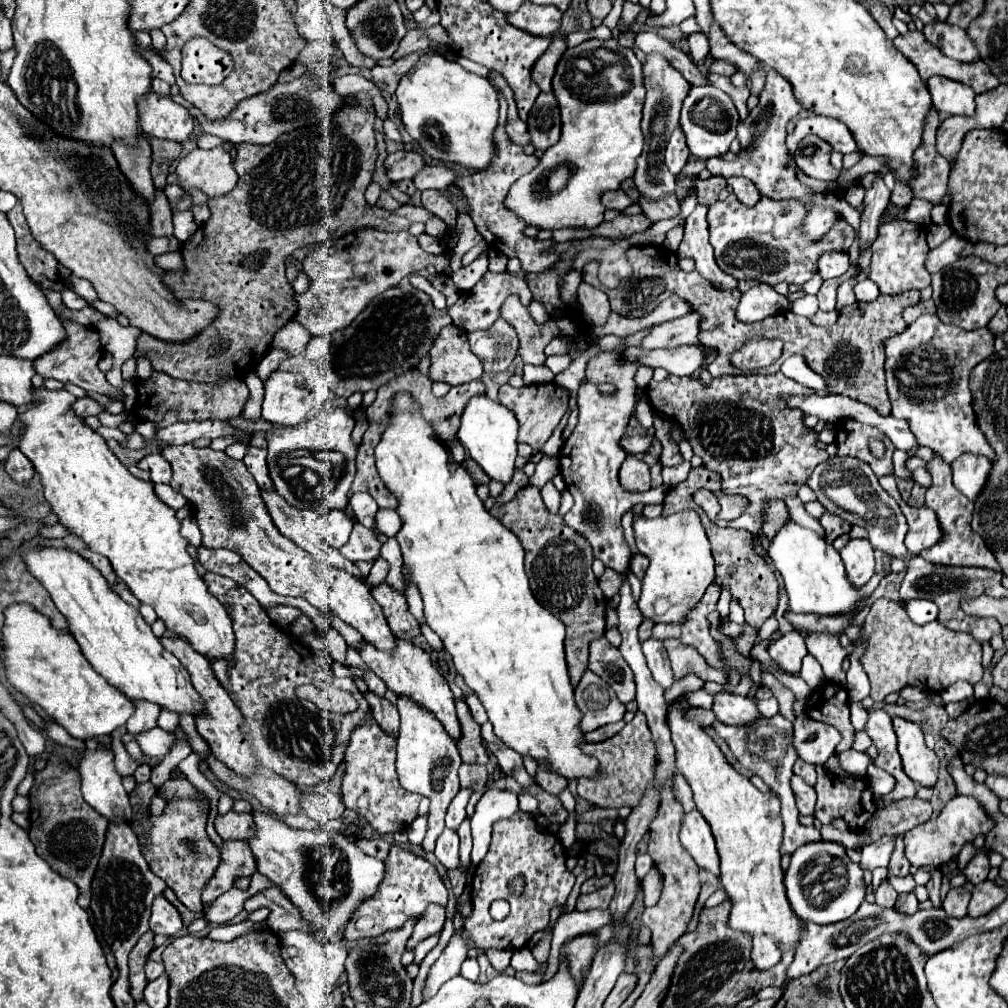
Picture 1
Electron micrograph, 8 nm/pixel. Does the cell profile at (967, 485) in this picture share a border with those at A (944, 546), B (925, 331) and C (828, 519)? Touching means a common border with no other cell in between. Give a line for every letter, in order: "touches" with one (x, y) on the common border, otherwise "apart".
A: touches (956, 487)
B: touches (974, 454)
C: apart

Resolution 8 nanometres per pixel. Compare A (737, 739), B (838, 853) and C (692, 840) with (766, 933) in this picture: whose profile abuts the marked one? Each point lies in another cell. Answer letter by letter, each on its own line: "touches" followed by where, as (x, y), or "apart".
A: touches (782, 819)
B: touches (787, 898)
C: touches (713, 839)

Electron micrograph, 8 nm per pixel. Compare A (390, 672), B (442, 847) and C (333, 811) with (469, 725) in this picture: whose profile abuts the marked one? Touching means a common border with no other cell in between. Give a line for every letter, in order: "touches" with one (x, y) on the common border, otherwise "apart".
A: touches (458, 721)
B: apart
C: apart

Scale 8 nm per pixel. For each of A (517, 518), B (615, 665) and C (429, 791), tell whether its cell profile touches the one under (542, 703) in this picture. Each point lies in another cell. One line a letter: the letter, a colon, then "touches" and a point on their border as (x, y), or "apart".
A: touches (533, 594)
B: apart
C: apart

